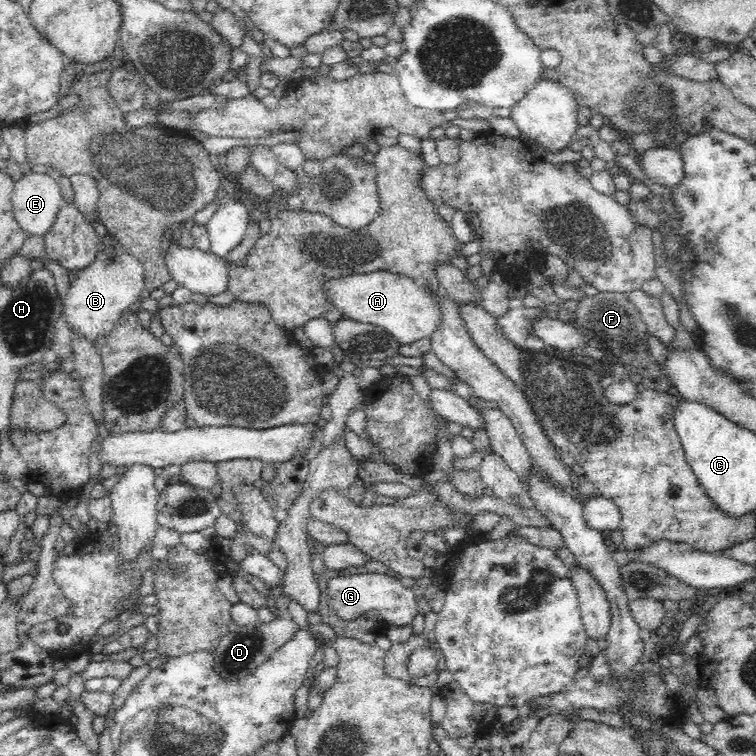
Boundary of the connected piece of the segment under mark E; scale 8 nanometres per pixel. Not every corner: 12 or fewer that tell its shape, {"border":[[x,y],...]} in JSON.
{"border":[[30,171],[11,203],[26,235],[42,235],[63,199],[58,181]]}

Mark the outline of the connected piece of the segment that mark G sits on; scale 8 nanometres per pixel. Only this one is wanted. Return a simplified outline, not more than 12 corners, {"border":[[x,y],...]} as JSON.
{"border":[[381,568],[332,578],[330,612],[347,621],[377,610],[410,626],[415,592]]}

